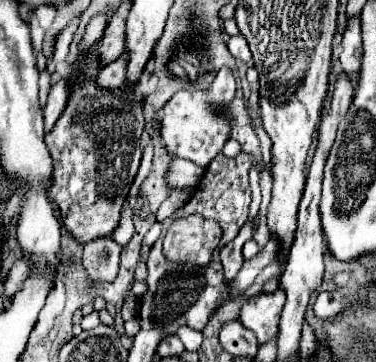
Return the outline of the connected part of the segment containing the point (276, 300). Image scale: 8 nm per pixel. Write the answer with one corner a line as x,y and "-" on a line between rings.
276,290
272,294
258,294
244,302
240,318
246,328
250,328
260,344
272,340
278,332
278,316
286,302
286,294

